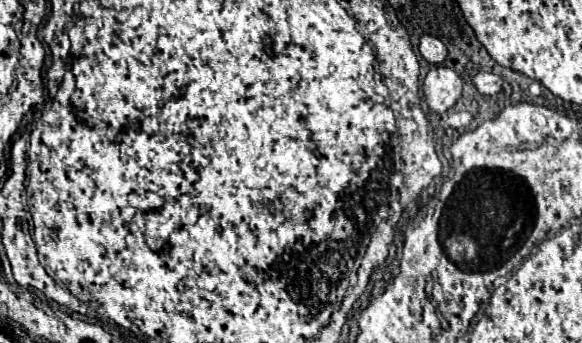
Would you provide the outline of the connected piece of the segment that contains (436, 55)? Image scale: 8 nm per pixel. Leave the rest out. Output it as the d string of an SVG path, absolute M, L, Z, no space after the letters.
M422 35L418 49L420 49L420 55L422 55L428 63L434 63L434 65L444 63L444 59L446 59L446 55L448 55L444 43L442 43L440 39L432 37L432 35Z

